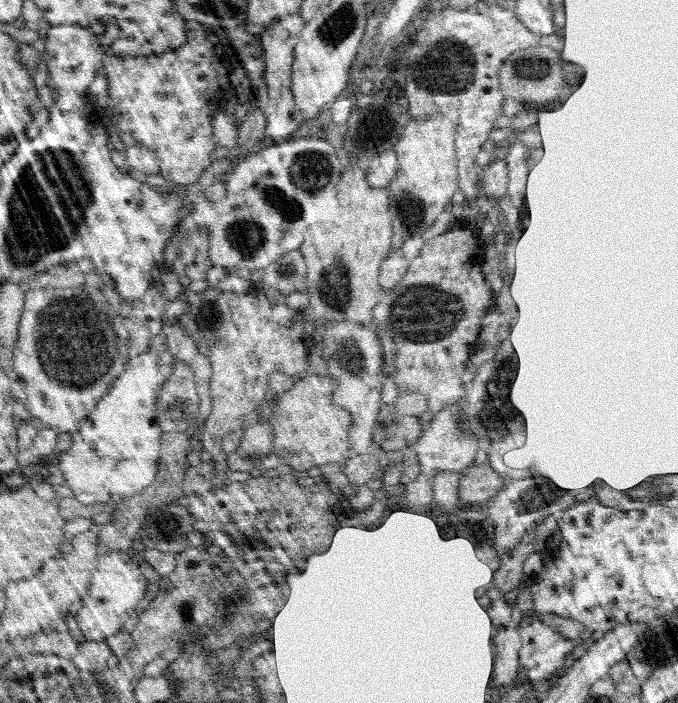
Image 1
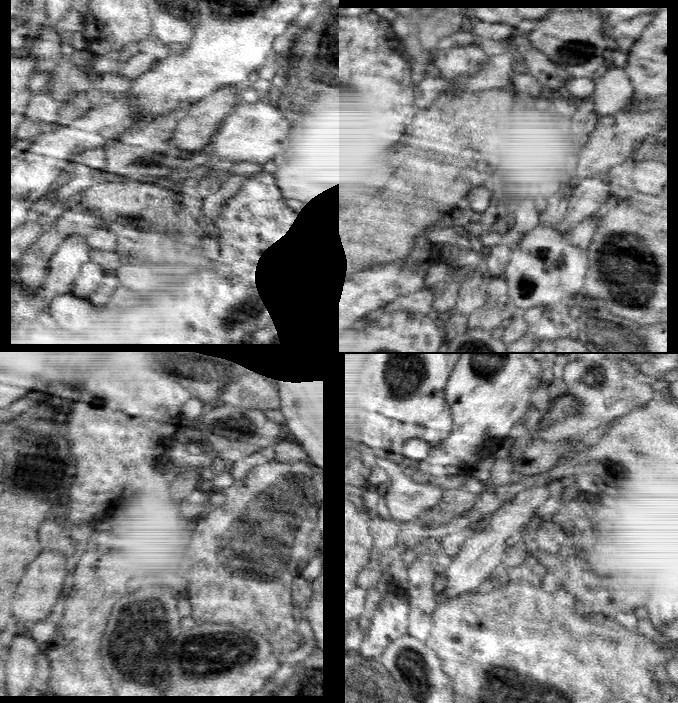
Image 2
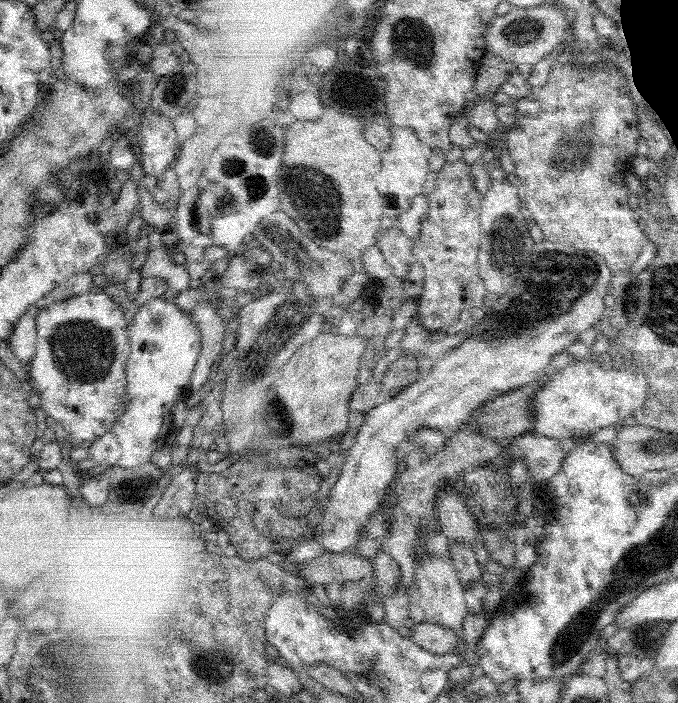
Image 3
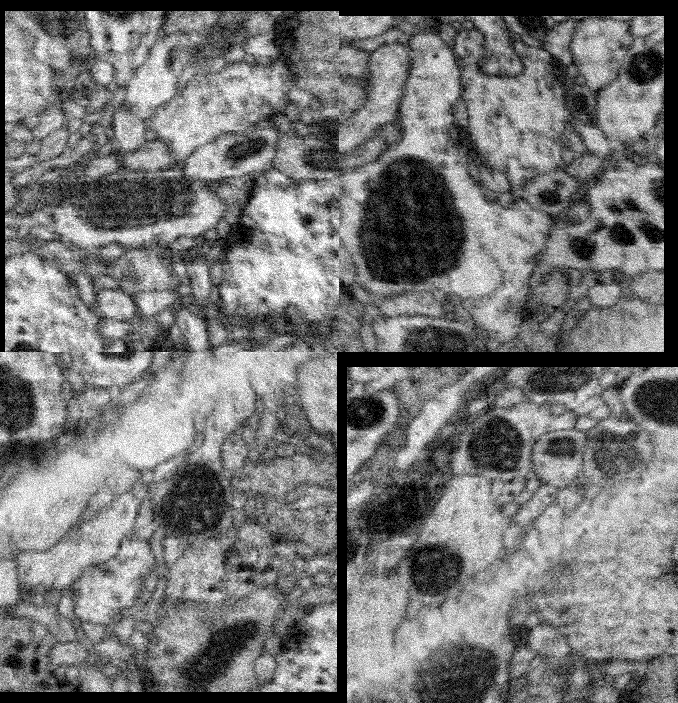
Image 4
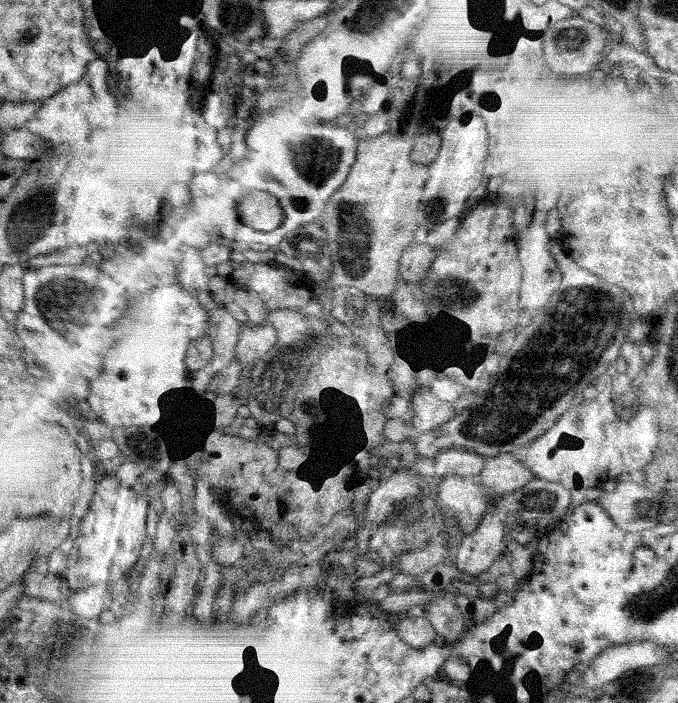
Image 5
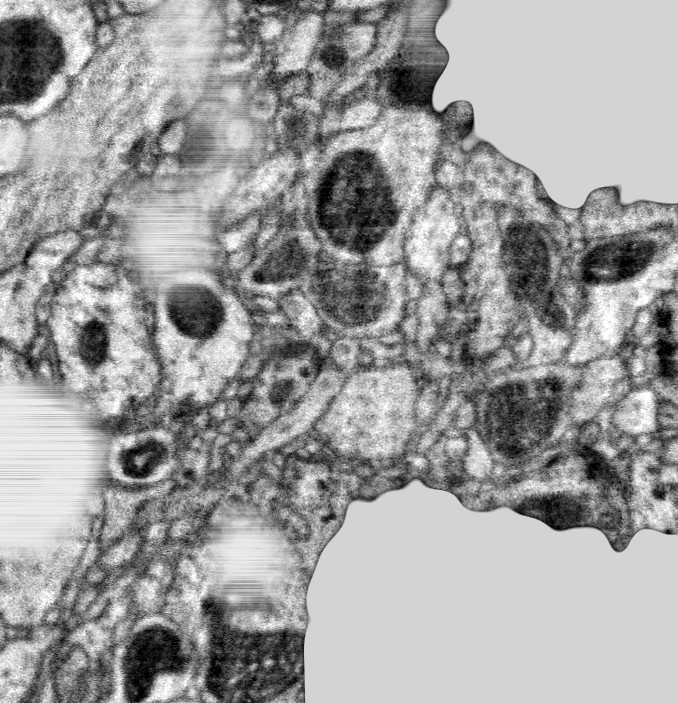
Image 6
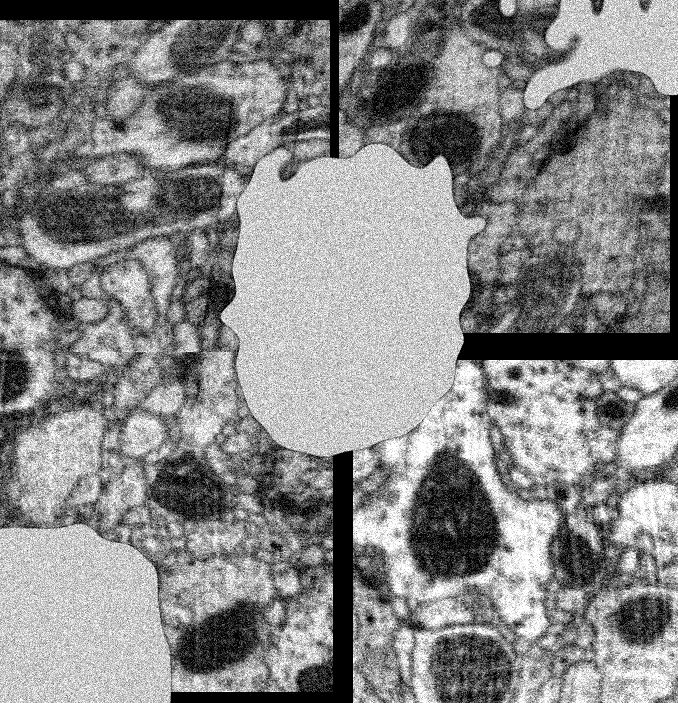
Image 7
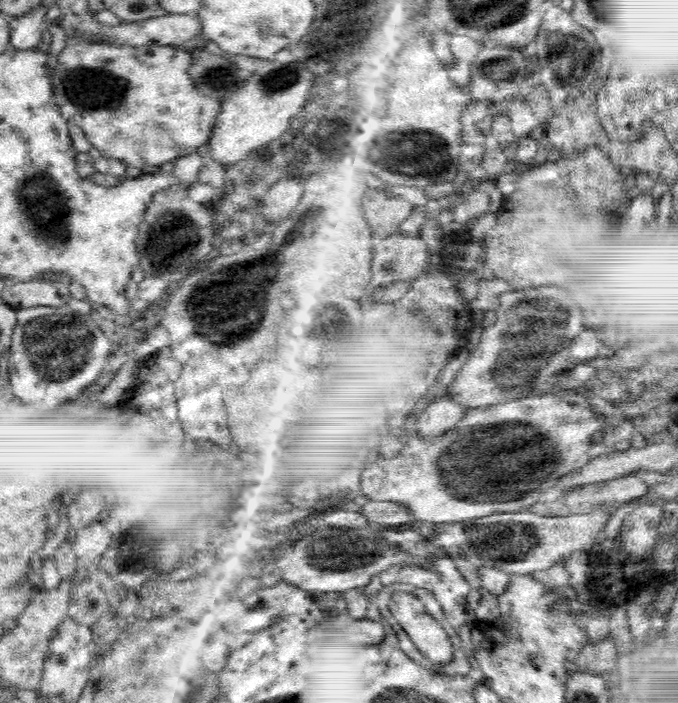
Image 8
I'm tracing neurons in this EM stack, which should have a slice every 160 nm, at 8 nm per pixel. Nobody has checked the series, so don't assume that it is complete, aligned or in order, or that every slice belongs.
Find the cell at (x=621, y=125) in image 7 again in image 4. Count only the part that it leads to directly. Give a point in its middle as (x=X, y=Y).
(x=627, y=541)

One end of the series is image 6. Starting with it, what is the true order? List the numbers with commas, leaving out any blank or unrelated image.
6, 2, 3, 5, 1, 4, 7, 8

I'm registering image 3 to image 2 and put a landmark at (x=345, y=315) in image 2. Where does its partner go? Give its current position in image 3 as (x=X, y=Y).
(x=21, y=308)

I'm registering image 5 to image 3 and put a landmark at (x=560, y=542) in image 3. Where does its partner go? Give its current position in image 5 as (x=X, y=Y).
(x=564, y=576)

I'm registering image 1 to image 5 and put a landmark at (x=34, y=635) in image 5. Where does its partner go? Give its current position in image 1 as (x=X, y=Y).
(x=56, y=686)

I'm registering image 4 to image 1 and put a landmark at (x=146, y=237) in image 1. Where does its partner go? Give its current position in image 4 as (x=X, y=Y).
(x=515, y=267)

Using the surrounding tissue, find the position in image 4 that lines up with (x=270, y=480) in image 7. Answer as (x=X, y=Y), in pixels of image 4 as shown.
(x=275, y=493)

